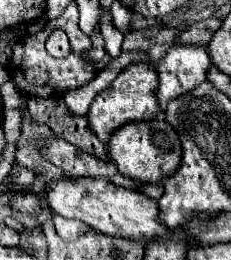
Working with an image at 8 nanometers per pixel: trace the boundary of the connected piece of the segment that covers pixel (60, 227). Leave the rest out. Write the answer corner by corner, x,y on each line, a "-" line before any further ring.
59,214
53,216
53,224
55,224
57,234
59,234
63,240
75,240
77,234
79,234
79,228
83,226
83,222
79,222
79,220
67,220
67,218
59,216

